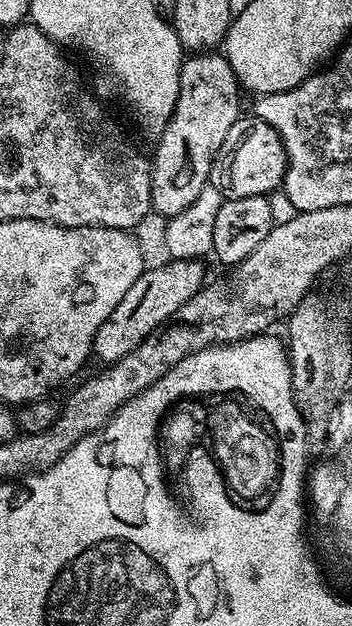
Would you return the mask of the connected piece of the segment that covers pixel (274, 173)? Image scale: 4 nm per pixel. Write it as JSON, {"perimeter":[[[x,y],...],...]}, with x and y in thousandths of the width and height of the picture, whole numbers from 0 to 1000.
{"perimeter":[[[688,185],[676,188],[668,198],[656,198],[656,211],[634,224],[634,230],[616,240],[611,256],[599,262],[594,276],[594,296],[608,297],[631,308],[636,318],[688,316],[690,313],[756,313],[773,312],[773,304],[801,296],[810,288],[810,270],[821,267],[815,243],[793,211],[770,204],[747,190],[727,185]]]}

